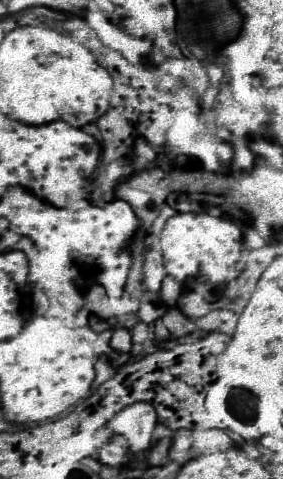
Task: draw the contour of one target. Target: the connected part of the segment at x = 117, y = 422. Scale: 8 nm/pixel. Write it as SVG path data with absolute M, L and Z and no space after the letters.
M133 403L133 407L125 407L111 419L105 427L105 437L123 435L129 443L129 453L133 457L145 457L145 451L151 447L155 423L157 413L151 403Z

